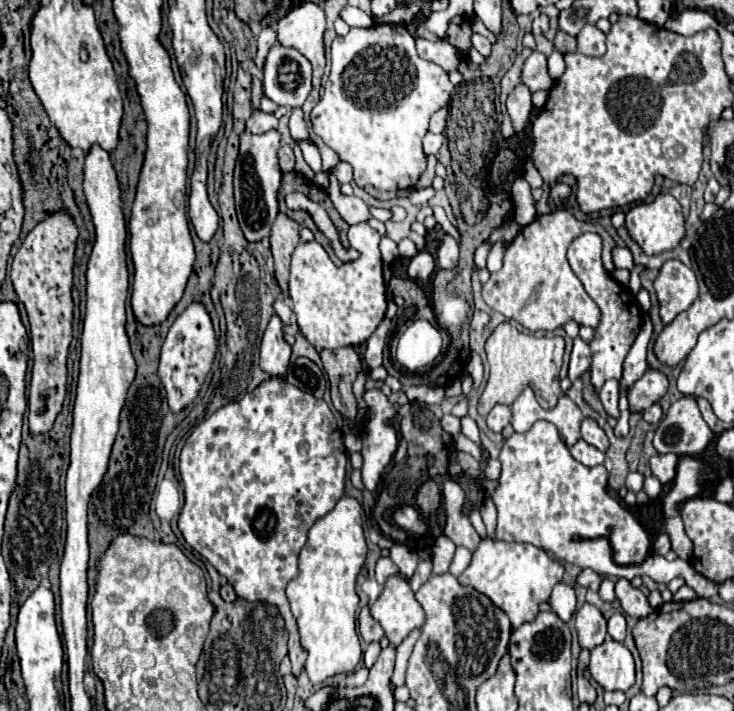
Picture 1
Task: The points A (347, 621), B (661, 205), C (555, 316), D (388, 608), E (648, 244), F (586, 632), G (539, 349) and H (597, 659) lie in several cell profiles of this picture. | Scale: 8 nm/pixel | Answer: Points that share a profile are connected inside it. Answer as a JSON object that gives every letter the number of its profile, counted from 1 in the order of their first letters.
{"A":1,"B":2,"C":3,"D":4,"E":2,"F":5,"G":6,"H":7}

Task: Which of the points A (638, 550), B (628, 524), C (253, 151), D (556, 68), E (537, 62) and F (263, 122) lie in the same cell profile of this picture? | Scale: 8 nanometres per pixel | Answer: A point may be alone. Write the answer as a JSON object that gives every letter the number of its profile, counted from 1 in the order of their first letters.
{"A":1,"B":1,"C":2,"D":3,"E":4,"F":5}

